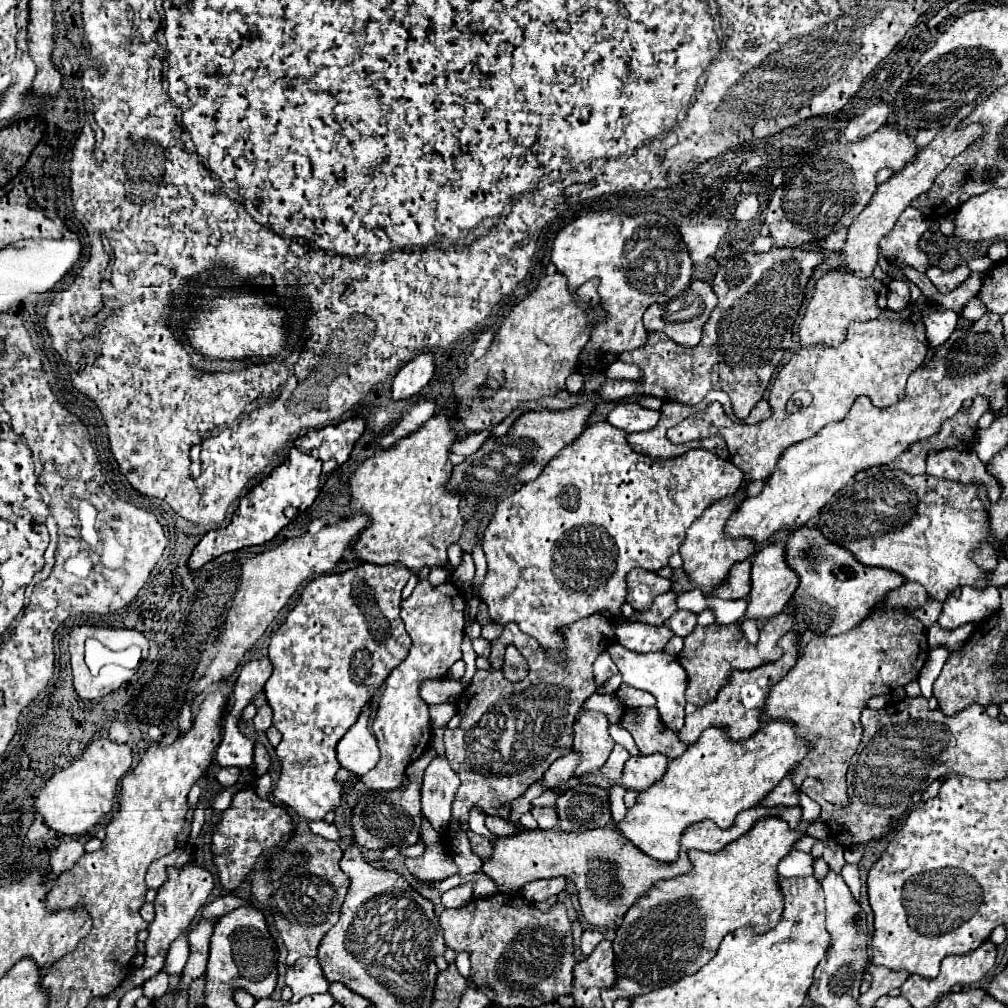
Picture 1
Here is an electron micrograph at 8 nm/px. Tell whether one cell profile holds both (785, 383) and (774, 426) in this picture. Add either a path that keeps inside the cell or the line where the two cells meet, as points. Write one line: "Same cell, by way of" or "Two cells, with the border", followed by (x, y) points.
Same cell, by way of (773, 399), (776, 424)

